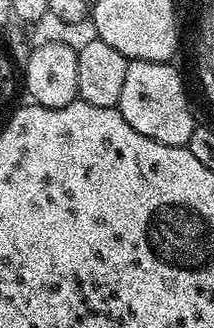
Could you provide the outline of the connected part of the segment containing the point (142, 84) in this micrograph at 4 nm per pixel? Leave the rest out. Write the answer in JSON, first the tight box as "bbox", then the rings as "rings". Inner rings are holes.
{"bbox":[118,60,198,146],"rings":[[[129,60],[118,107],[122,118],[126,118],[126,122],[138,130],[138,134],[146,134],[146,138],[154,138],[154,142],[162,142],[166,146],[184,146],[198,126],[198,120],[192,117],[192,104],[188,101],[184,80],[174,65],[175,63],[162,60]]]}

